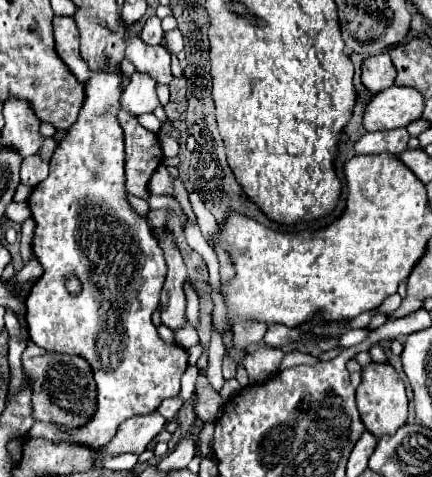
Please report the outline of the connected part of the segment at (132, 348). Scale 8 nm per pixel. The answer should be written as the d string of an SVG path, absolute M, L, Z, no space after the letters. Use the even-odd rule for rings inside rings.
M100 71L100 73L92 73L90 79L86 81L84 85L84 103L80 107L80 113L78 113L78 119L76 123L66 131L64 139L58 143L52 159L50 159L50 175L38 183L34 189L32 189L32 195L28 199L28 205L32 209L32 219L36 221L36 231L34 231L34 239L32 239L32 249L34 249L34 255L36 259L42 263L44 267L44 275L32 285L30 293L28 293L28 299L26 299L26 325L28 325L28 335L30 335L30 341L46 351L56 351L56 353L68 353L68 355L78 355L78 357L84 357L92 371L94 371L94 379L98 383L98 409L94 413L94 421L88 421L88 425L80 427L80 429L60 429L68 435L72 435L76 441L80 441L82 445L86 447L92 447L92 449L98 449L102 445L106 445L114 435L116 435L116 429L122 421L126 421L128 417L132 415L148 415L152 411L156 411L156 407L166 399L166 397L176 397L178 391L180 391L180 377L182 373L186 371L188 367L188 353L184 347L176 345L176 343L164 343L156 331L156 327L152 325L152 319L150 315L154 313L154 309L158 307L160 303L160 291L162 291L162 285L164 285L164 277L166 277L166 259L164 259L164 251L160 249L160 245L156 243L154 239L154 233L150 231L148 223L136 213L132 211L130 203L128 203L128 195L126 195L126 177L124 177L124 135L122 135L122 127L118 123L118 111L120 111L120 97L122 97L122 73L120 71L114 71L114 73L106 73L106 71ZM68 275L74 275L78 277L80 285L82 285L82 291L78 295L70 295L68 289L66 289L66 279Z

